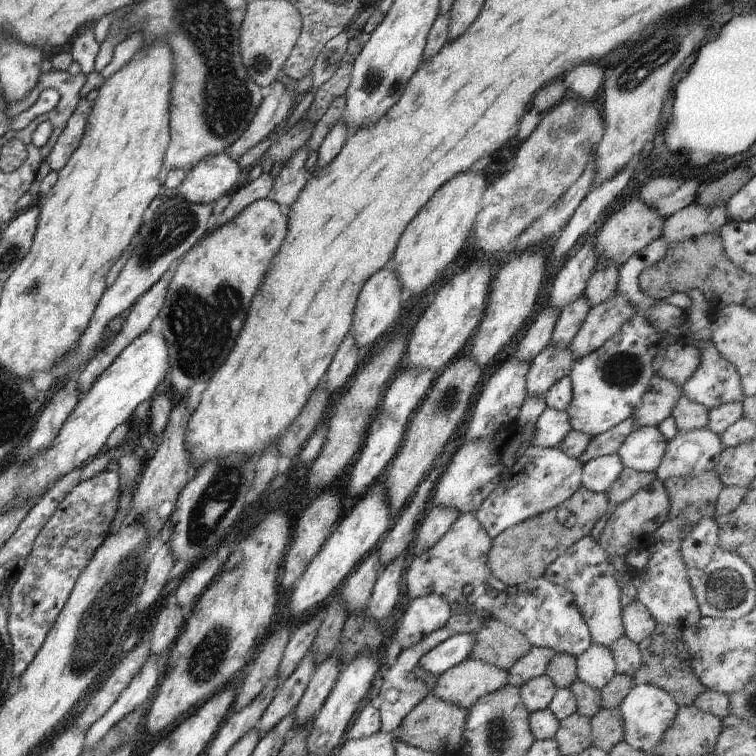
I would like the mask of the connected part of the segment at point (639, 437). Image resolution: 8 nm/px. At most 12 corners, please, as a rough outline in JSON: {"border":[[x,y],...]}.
{"border":[[657,427],[625,438],[617,453],[626,468],[650,474],[667,440]]}

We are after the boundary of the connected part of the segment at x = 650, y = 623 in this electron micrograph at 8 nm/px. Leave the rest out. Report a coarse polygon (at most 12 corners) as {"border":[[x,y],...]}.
{"border":[[638,600],[622,607],[625,635],[636,644],[654,632],[654,617]]}

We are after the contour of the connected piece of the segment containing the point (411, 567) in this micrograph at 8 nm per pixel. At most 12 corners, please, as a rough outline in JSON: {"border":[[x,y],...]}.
{"border":[[473,513],[410,555],[411,599],[439,594],[453,614],[475,609],[492,572],[492,539]]}

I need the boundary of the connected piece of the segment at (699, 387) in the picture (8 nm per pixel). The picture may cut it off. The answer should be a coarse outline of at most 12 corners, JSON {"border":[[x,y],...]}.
{"border":[[711,340],[694,342],[700,366],[686,398],[708,410],[742,402],[736,366]]}

